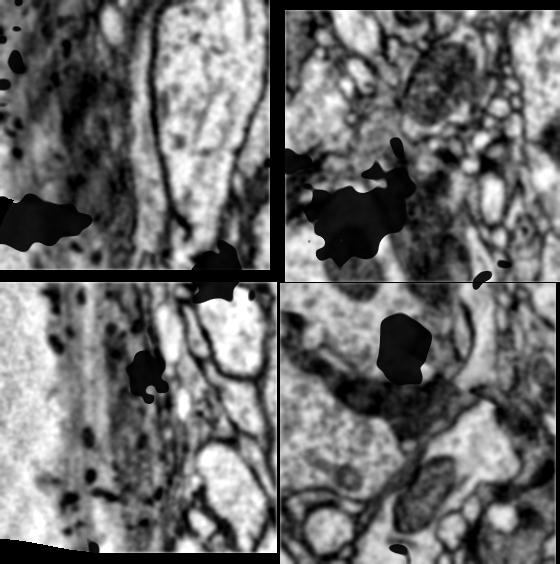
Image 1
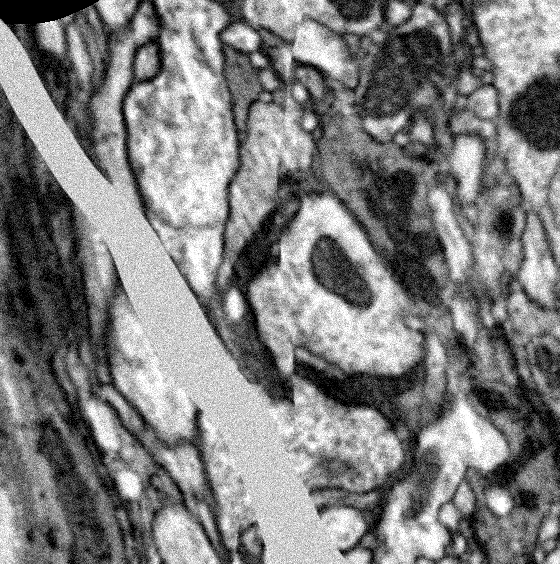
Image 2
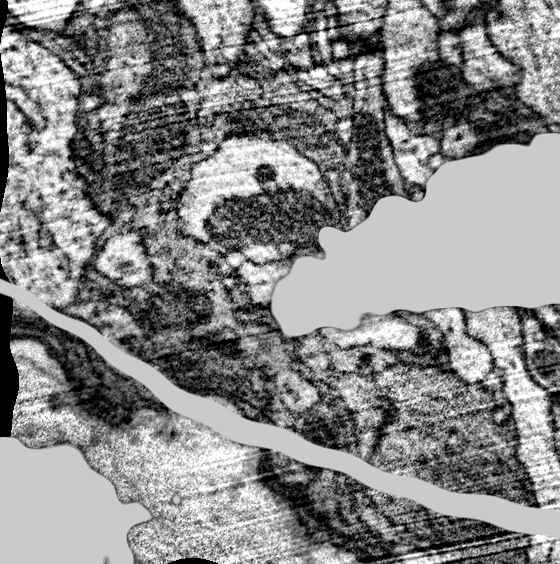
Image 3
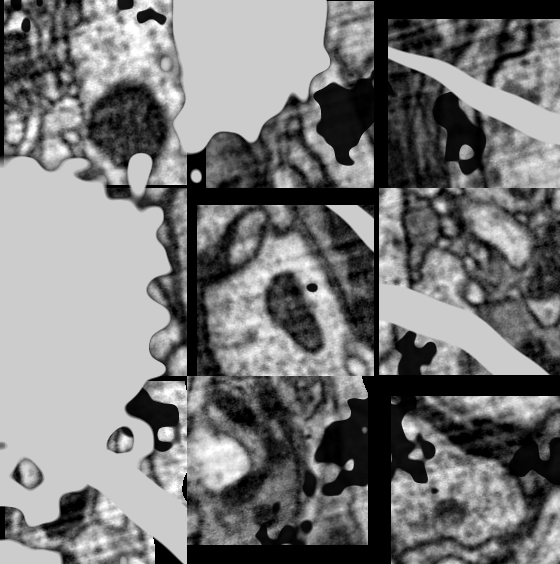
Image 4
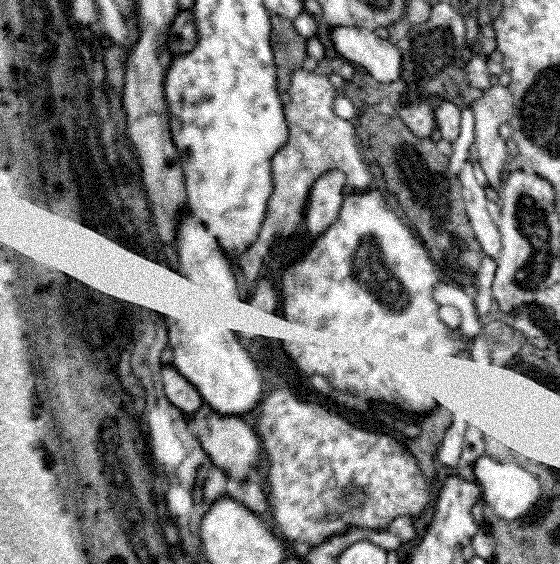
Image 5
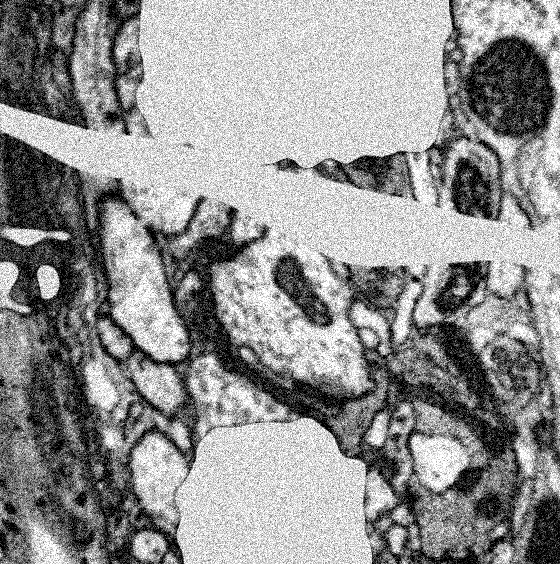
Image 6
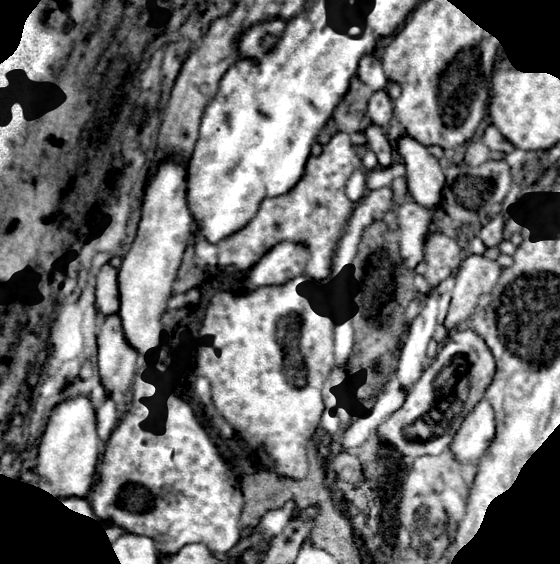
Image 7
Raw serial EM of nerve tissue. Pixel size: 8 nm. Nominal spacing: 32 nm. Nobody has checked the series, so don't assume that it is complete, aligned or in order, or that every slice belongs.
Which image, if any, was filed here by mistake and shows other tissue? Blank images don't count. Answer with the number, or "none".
3

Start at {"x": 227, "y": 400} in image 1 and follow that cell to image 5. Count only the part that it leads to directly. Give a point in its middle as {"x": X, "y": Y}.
{"x": 227, "y": 440}

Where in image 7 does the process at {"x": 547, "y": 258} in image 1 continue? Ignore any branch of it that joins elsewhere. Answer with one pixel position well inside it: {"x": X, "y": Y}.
{"x": 477, "y": 432}

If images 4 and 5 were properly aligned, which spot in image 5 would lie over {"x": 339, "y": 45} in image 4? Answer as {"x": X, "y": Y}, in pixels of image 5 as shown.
{"x": 217, "y": 239}

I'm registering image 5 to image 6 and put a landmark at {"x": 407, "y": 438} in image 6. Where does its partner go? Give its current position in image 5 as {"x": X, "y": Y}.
{"x": 478, "y": 466}

